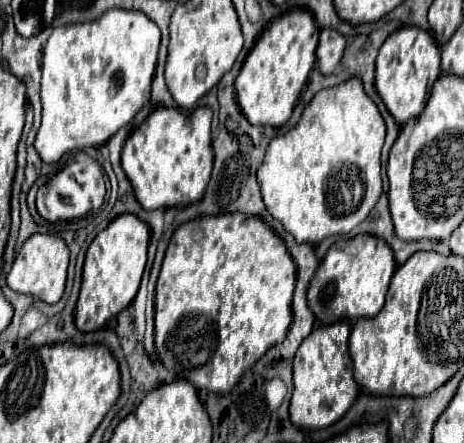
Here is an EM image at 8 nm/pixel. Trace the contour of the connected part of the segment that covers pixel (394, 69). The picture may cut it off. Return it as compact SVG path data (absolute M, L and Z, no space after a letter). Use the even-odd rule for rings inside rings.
M404 26L390 34L376 58L376 90L388 112L400 126L424 110L430 96L430 88L438 80L438 76L440 48L436 46L430 32L416 26Z

